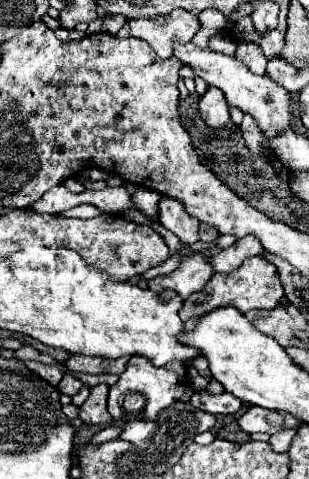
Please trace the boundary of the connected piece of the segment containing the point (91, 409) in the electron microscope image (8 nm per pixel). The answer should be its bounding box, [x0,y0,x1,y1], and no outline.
[80,385,112,425]

